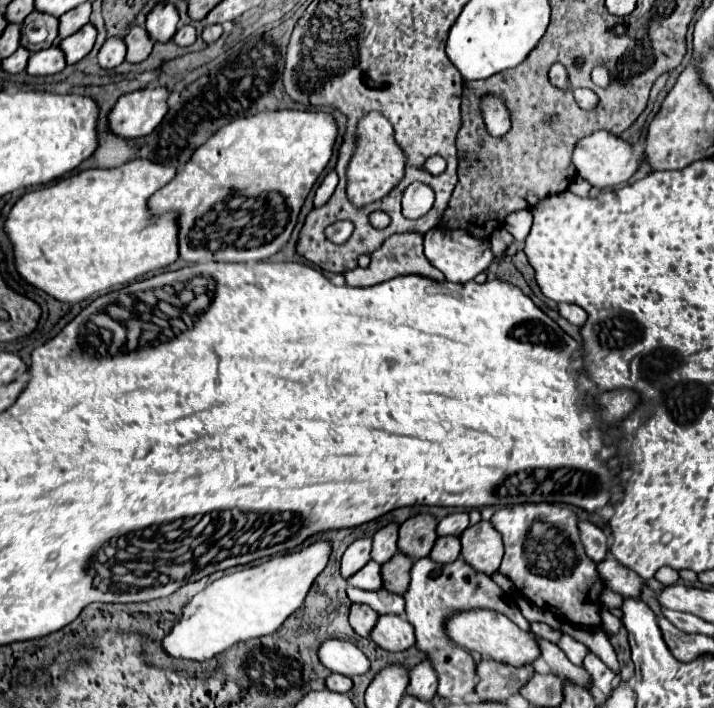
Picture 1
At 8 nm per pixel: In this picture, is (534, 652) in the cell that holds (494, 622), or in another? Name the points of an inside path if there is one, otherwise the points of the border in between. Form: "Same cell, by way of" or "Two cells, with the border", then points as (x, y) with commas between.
Same cell, by way of (520, 641)

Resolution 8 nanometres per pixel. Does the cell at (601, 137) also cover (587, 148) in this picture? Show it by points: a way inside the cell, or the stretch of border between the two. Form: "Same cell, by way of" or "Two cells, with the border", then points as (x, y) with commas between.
Same cell, by way of (594, 141)

